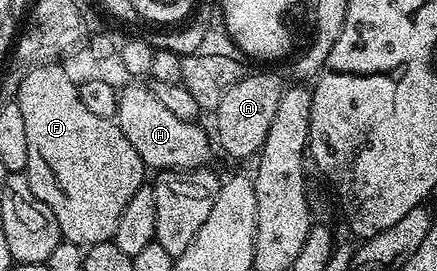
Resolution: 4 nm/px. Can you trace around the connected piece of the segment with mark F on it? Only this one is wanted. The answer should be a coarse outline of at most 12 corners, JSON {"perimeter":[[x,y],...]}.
{"perimeter":[[62,63],[25,74],[25,175],[63,239],[114,237],[145,165]]}

